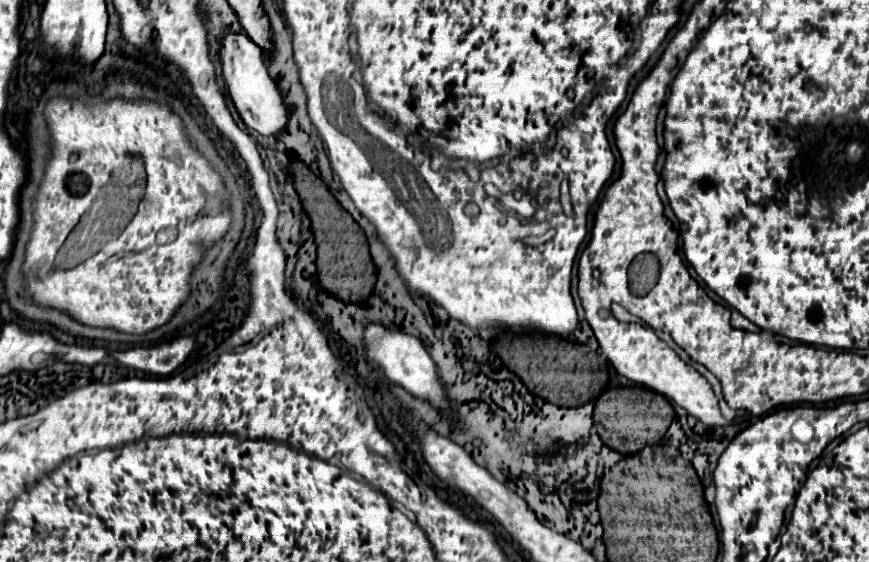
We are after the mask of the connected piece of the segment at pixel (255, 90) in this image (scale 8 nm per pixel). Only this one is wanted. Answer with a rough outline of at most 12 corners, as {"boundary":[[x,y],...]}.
{"boundary":[[228,30],[220,64],[242,122],[266,136],[286,106],[246,34]]}

